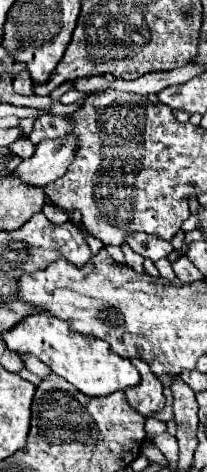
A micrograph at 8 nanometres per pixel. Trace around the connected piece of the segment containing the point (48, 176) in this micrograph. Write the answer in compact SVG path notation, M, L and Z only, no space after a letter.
M74 135L58 141L42 141L36 145L36 153L18 165L16 177L22 177L22 181L34 181L34 185L48 185L68 171L76 149Z

